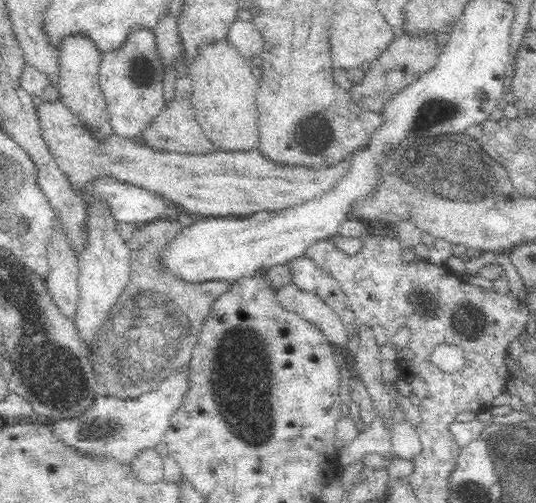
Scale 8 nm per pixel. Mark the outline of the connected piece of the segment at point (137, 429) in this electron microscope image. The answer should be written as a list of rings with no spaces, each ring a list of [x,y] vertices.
[[[188,361],[161,381],[155,390],[140,394],[135,399],[119,400],[97,396],[87,406],[87,410],[83,410],[83,414],[77,412],[77,416],[63,416],[54,420],[54,431],[67,444],[73,444],[81,450],[93,454],[109,454],[113,458],[119,458],[121,462],[129,462],[139,450],[157,449],[163,444],[162,440],[169,428],[171,417],[180,408],[190,384],[191,363]]]

